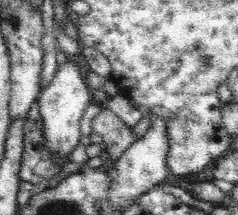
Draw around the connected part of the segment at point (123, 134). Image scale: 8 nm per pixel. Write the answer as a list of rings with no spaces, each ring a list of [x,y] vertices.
[[[103,106],[103,109],[93,117],[92,130],[102,137],[107,144],[107,152],[110,155],[105,164],[106,169],[113,171],[113,166],[122,157],[125,150],[135,143],[137,137],[133,133],[133,127],[127,127],[113,111]]]

